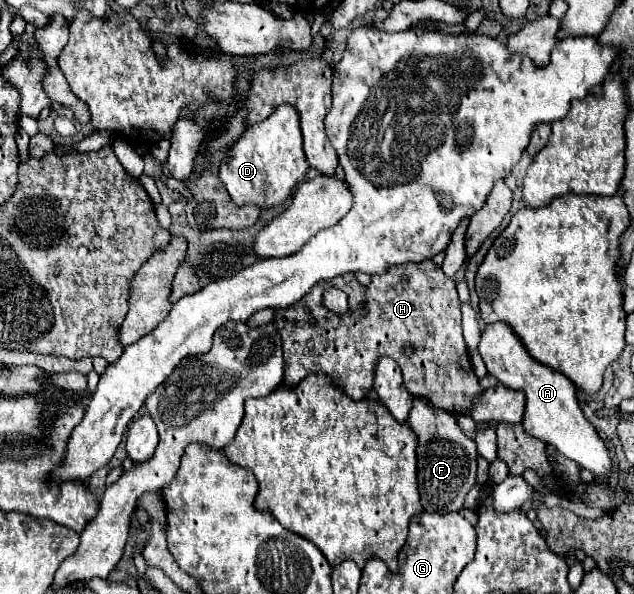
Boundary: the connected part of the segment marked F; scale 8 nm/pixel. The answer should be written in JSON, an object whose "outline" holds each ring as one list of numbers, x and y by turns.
{"outline":[[413,396,409,426,417,434,417,478,425,512,459,512,467,492,475,486,477,446,457,424,455,416,429,404,425,396]]}

